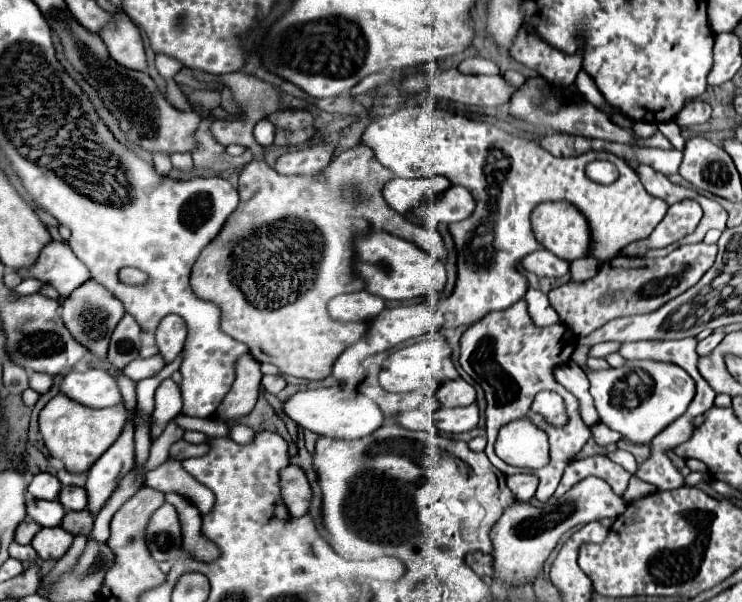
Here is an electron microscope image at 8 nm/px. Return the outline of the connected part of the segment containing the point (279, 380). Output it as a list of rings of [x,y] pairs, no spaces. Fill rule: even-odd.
[[[277,373],[277,375],[265,375],[261,383],[263,383],[265,391],[269,391],[269,393],[273,393],[273,395],[277,395],[277,393],[287,385],[281,373]]]

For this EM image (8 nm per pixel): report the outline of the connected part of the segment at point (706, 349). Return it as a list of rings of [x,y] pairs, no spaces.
[[[715,331],[713,335],[709,335],[707,339],[703,339],[703,341],[699,341],[699,345],[697,345],[697,353],[699,355],[709,355],[719,343],[721,343],[721,339],[725,337],[725,333],[721,333],[721,331]]]

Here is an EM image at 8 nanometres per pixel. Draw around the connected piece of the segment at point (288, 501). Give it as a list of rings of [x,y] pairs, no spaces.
[[[285,467],[279,473],[281,480],[281,495],[283,502],[287,505],[289,513],[293,517],[303,517],[307,513],[309,507],[309,499],[311,499],[311,489],[307,483],[305,473],[299,467]]]

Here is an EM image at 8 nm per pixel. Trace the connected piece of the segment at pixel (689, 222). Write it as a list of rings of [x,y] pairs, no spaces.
[[[679,201],[669,207],[663,223],[643,241],[635,241],[627,245],[621,253],[627,257],[641,257],[649,249],[667,247],[685,235],[693,233],[701,221],[701,207],[695,201]]]

